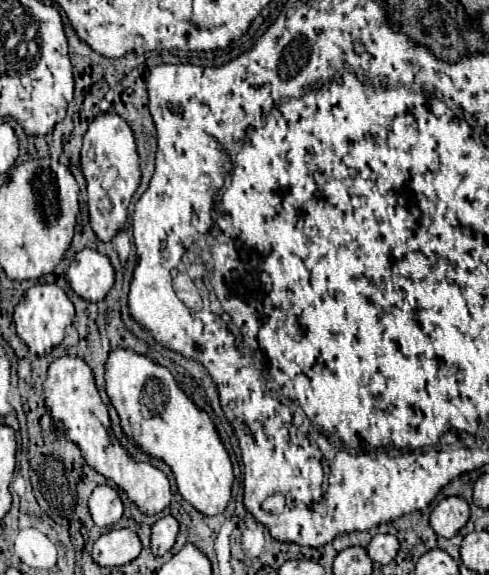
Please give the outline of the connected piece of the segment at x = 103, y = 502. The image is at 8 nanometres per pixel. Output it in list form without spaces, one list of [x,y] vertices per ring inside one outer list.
[[[98,486],[92,492],[88,506],[90,506],[94,524],[100,528],[114,526],[122,518],[122,500],[120,500],[118,492],[110,486]]]

